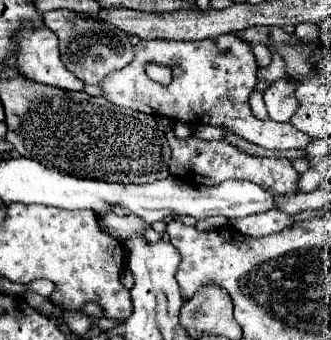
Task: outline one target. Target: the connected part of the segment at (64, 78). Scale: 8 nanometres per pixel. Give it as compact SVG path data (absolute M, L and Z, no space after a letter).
M46 26L40 30L20 30L16 64L32 82L68 91L84 91L84 83L70 74L60 60L58 38Z

